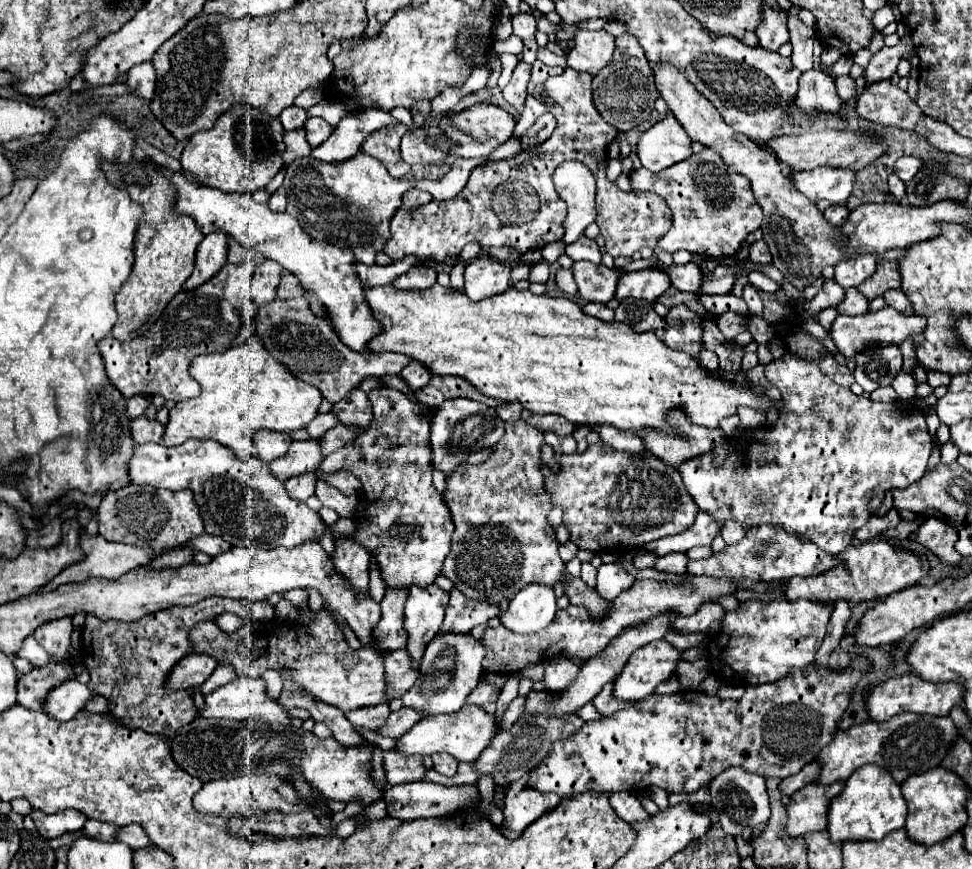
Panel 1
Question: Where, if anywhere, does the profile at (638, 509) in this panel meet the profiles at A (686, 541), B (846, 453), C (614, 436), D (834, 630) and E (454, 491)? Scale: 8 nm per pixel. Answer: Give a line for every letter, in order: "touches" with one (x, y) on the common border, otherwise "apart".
A: touches (671, 534)
B: touches (687, 489)
C: touches (618, 450)
D: apart
E: touches (545, 485)

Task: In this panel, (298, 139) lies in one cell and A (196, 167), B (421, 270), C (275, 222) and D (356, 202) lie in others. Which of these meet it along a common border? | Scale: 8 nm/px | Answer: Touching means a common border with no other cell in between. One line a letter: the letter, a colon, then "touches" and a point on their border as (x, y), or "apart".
A: touches (284, 149)
B: apart
C: apart
D: touches (295, 160)

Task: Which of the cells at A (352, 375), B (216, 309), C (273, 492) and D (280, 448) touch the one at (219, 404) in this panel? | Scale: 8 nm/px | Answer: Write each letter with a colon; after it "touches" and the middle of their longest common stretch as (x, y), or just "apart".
A: touches (286, 368)
B: touches (194, 378)
C: touches (211, 440)
D: touches (267, 430)

